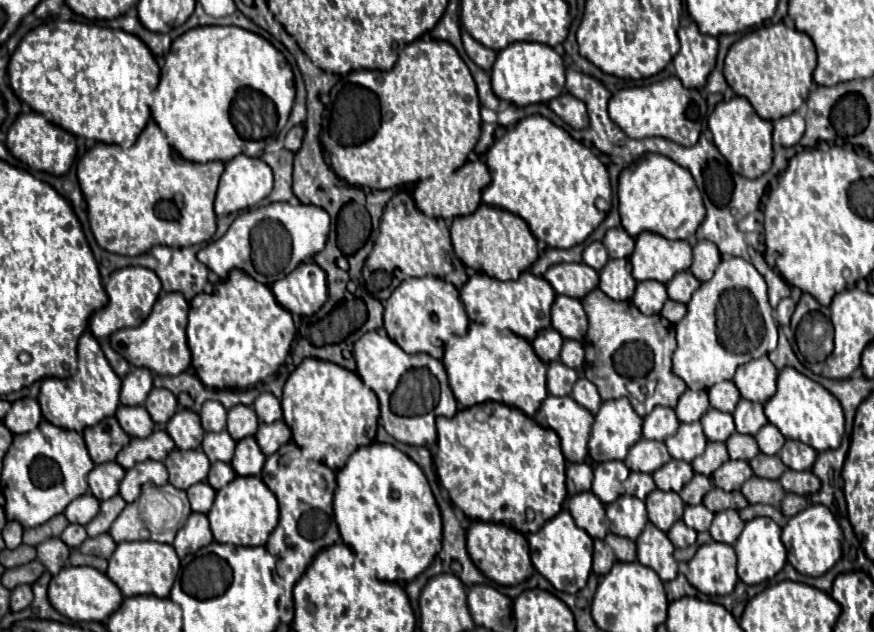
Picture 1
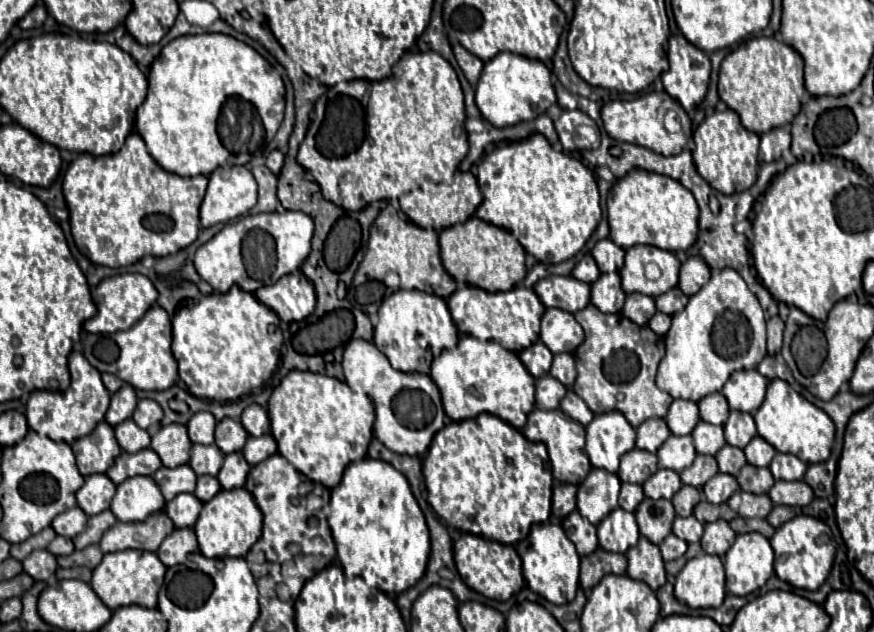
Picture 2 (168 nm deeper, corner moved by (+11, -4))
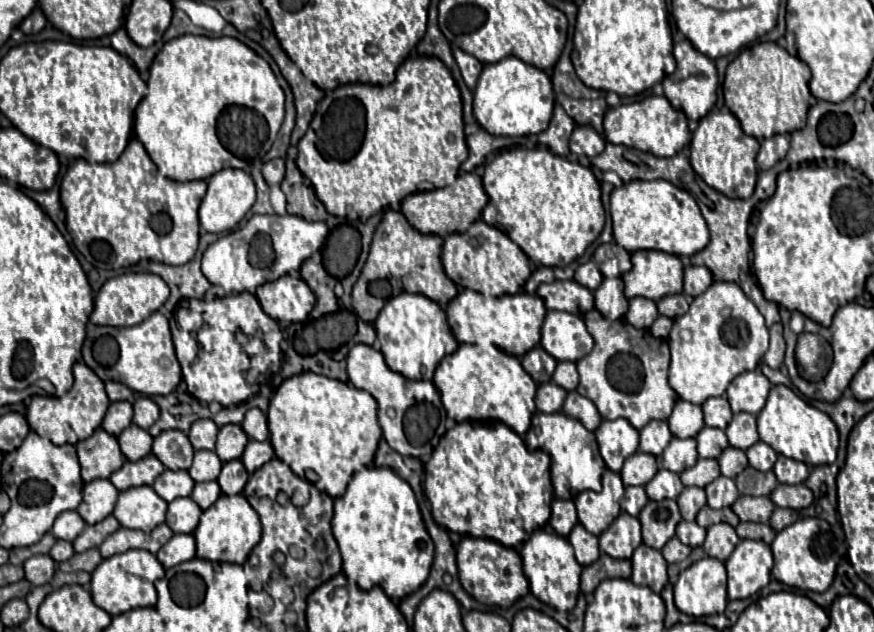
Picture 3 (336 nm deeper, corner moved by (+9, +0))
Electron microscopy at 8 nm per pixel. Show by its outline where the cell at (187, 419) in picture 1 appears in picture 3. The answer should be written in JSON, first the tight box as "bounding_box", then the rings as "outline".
{"bounding_box":[153,430,193,470],"outline":[[[165,430],[153,440],[153,454],[169,470],[187,470],[193,460],[193,446],[181,430]]]}

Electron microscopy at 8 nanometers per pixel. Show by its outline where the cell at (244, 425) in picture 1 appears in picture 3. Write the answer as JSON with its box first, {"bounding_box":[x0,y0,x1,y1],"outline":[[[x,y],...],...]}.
{"bounding_box":[215,424,249,462],"outline":[[[225,424],[225,426],[219,428],[215,452],[221,458],[221,462],[229,462],[229,460],[241,458],[247,442],[249,442],[249,438],[247,438],[247,434],[243,432],[241,426]]]}

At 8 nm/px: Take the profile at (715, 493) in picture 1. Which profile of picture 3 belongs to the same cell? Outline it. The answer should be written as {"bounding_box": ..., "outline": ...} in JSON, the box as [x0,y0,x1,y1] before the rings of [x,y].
{"bounding_box":[697,506,723,528],"outline":[[[703,506],[703,508],[699,510],[699,514],[697,514],[697,524],[703,526],[703,528],[707,528],[707,526],[711,526],[711,524],[717,524],[717,522],[721,522],[721,520],[723,520],[723,512],[721,512],[721,510],[713,510],[713,508],[709,508],[709,506]]]}

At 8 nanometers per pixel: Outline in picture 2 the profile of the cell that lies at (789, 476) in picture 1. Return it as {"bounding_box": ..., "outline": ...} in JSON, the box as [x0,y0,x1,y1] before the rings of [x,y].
{"bounding_box":[769,480,813,506],"outline":[[[779,480],[769,490],[769,498],[775,504],[783,504],[783,506],[807,506],[813,500],[813,490],[803,480],[795,480],[795,482]]]}

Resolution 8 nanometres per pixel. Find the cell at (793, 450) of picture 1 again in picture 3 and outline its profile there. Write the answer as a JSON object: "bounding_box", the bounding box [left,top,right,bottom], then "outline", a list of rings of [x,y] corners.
{"bounding_box":[773,456,809,484],"outline":[[[787,456],[777,458],[777,462],[773,466],[773,472],[775,472],[777,480],[783,482],[783,484],[801,484],[809,476],[807,464],[799,462],[799,460],[793,460],[793,458],[787,458]]]}

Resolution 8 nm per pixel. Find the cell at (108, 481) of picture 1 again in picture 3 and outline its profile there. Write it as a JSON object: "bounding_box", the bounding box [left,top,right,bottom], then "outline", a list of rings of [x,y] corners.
{"bounding_box":[77,478,119,524],"outline":[[[97,478],[83,486],[83,500],[77,508],[77,512],[83,516],[87,524],[101,522],[107,514],[113,512],[117,502],[119,490],[111,484],[111,480]]]}

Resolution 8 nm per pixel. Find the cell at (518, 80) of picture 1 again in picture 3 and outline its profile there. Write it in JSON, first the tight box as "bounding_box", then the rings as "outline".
{"bounding_box":[473,56,553,136],"outline":[[[507,56],[495,64],[485,64],[475,88],[473,114],[479,124],[497,136],[529,136],[539,134],[549,126],[553,114],[553,86],[549,76],[515,56]]]}

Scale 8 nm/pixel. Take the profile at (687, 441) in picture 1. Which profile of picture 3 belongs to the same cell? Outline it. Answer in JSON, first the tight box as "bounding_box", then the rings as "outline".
{"bounding_box":[661,438,697,472],"outline":[[[673,438],[661,454],[661,466],[671,472],[683,472],[697,462],[695,438]]]}

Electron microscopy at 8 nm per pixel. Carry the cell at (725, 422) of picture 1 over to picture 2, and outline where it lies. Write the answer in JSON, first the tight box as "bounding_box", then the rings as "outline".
{"bounding_box":[693,422,725,456],"outline":[[[699,422],[693,430],[693,444],[697,448],[699,454],[711,454],[715,456],[717,450],[721,450],[721,446],[725,446],[725,436],[723,436],[723,428],[721,426],[713,426],[707,422]]]}

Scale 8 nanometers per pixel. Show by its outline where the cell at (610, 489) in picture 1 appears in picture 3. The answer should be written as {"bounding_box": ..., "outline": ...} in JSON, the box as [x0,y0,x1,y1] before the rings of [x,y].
{"bounding_box":[575,470,623,536],"outline":[[[605,470],[601,478],[601,490],[583,490],[581,494],[575,496],[575,506],[577,506],[577,516],[583,526],[599,536],[615,516],[619,516],[619,498],[623,496],[623,482],[617,472]]]}

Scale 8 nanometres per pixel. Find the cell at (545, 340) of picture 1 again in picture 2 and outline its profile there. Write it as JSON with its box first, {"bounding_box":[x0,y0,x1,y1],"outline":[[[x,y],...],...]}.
{"bounding_box":[519,342,553,378],"outline":[[[535,342],[533,346],[525,348],[519,354],[519,358],[521,358],[521,362],[525,364],[525,368],[529,370],[529,374],[533,378],[545,376],[549,372],[549,368],[551,368],[551,362],[553,362],[553,354],[543,342]]]}

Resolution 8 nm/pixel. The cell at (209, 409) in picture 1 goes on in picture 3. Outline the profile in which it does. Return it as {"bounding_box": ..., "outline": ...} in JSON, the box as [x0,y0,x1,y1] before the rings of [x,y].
{"bounding_box":[189,418,217,450],"outline":[[[201,418],[197,422],[191,424],[189,430],[189,440],[193,444],[193,448],[205,448],[205,450],[213,450],[215,448],[215,440],[217,440],[217,424],[209,418]]]}

